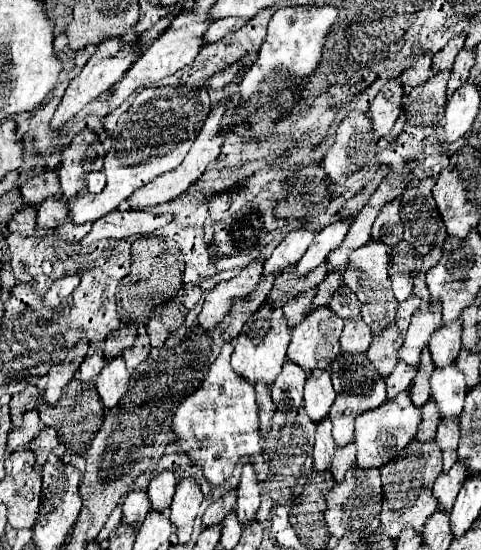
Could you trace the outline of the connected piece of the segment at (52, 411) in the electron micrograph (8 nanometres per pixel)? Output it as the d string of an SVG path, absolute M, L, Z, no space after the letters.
M76 377L70 381L70 387L66 387L66 391L62 393L62 399L58 399L56 407L46 407L46 403L42 403L42 401L38 403L38 411L40 411L44 425L54 427L58 433L58 439L66 445L66 449L72 449L74 453L86 451L86 447L92 443L94 435L98 433L98 429L102 425L104 409L106 407L100 403L94 381L86 383L86 387L82 387L82 383L78 383Z

